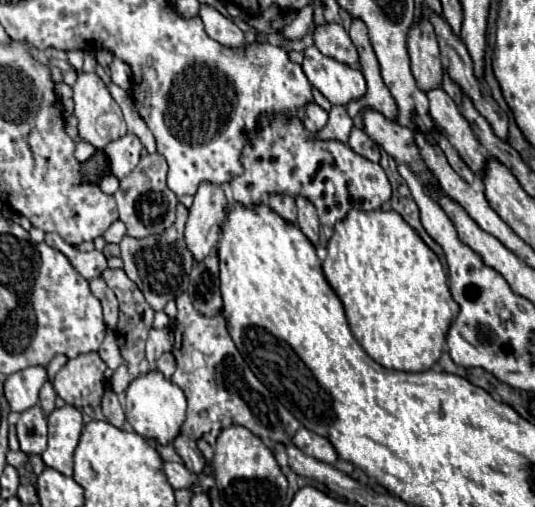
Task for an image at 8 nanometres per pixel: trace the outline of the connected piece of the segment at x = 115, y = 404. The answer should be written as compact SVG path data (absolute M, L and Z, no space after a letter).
M107 385L105 391L103 391L103 399L101 399L101 411L105 415L105 419L109 423L113 423L115 427L119 429L125 429L125 413L123 413L123 407L119 403L119 397L117 393Z

